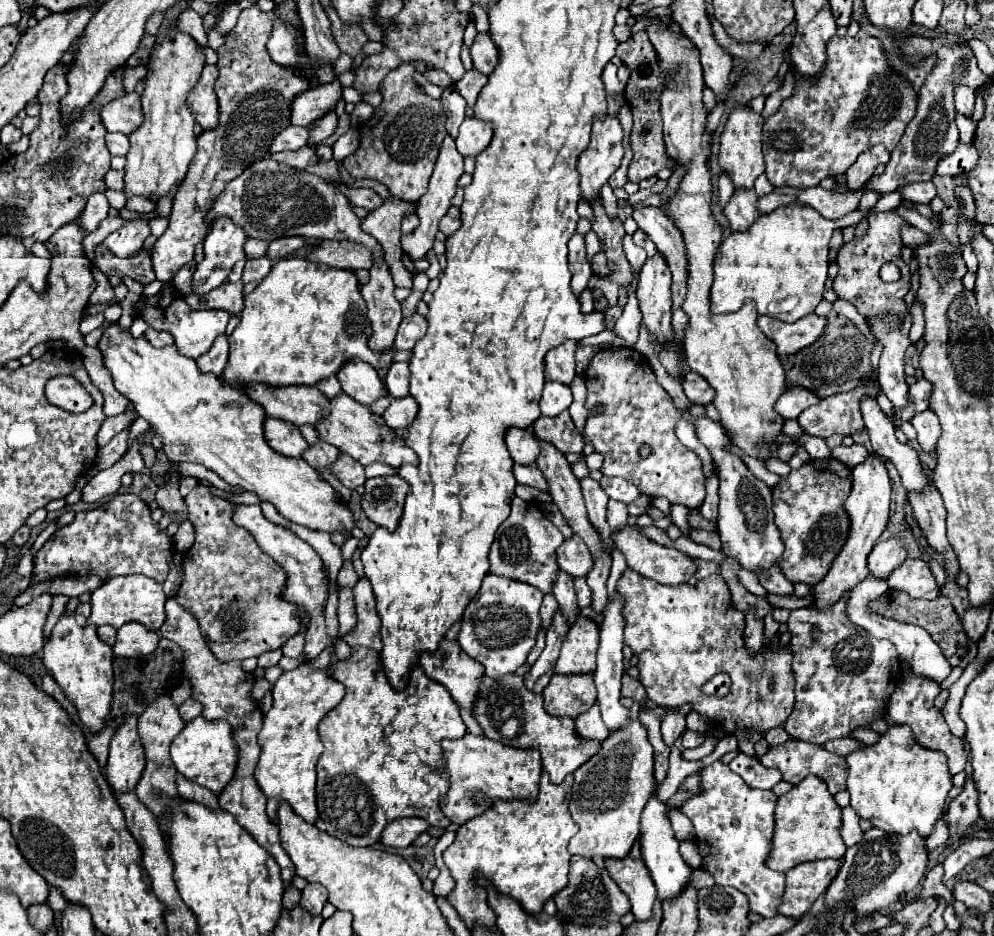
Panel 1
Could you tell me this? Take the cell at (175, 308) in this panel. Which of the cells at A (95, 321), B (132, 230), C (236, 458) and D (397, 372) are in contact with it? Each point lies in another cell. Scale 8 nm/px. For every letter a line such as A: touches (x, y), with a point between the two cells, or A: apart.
A: apart
B: apart
C: touches (182, 353)
D: apart

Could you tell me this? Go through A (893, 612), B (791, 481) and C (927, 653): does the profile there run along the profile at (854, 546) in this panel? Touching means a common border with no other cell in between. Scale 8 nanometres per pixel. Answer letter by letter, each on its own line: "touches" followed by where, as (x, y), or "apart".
A: apart
B: touches (848, 530)
C: touches (860, 581)

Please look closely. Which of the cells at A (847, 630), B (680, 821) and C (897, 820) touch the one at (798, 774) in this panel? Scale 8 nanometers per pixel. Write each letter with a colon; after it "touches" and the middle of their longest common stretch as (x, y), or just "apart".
A: touches (806, 741)
B: apart
C: touches (847, 772)

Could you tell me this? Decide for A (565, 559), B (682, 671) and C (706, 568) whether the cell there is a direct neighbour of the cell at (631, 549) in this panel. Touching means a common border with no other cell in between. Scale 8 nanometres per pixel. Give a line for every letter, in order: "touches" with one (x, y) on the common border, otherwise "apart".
A: apart
B: touches (655, 579)
C: touches (695, 566)

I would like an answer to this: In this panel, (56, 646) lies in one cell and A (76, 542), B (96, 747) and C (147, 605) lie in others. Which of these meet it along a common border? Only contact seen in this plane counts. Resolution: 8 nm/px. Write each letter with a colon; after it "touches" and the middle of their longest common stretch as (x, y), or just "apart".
A: apart
B: touches (95, 734)
C: touches (89, 623)

